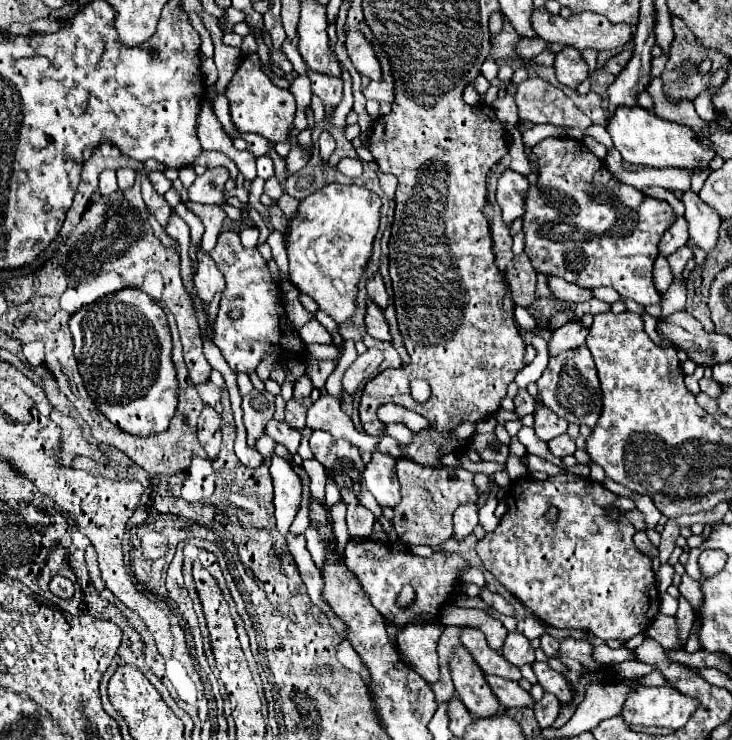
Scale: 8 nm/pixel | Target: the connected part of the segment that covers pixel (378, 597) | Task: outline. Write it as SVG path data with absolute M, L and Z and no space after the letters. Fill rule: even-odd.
M350 538L344 550L346 566L360 578L362 586L366 588L372 604L378 608L378 612L396 626L410 624L416 616L434 620L440 616L442 608L448 604L454 604L458 598L458 586L460 586L460 572L470 568L464 556L454 552L442 552L436 550L430 558L416 556L406 550L394 548L390 542L372 542L376 538ZM404 584L412 584L416 590L416 600L410 608L402 610L396 606L396 596L402 590ZM438 602L438 606L434 606Z

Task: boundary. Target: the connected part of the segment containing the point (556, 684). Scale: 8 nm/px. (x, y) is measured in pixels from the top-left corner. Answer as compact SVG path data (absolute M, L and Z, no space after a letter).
M534 662L532 668L534 668L538 682L542 684L546 692L556 694L562 702L568 702L568 698L572 698L572 690L568 690L568 682L564 682L562 674L554 672L546 662Z

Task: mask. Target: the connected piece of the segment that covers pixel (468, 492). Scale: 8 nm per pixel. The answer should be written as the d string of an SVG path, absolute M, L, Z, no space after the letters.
M400 458L396 462L398 482L402 500L394 508L394 526L398 538L406 546L426 544L430 548L438 548L452 536L452 514L460 504L476 502L476 486L474 474L466 472L464 468L448 468L442 466L440 470L432 466L420 466L408 458Z

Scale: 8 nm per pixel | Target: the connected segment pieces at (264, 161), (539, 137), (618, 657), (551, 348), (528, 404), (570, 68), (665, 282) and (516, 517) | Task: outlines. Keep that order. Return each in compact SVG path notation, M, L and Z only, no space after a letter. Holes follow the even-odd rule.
M262 156L258 158L258 176L264 178L264 180L274 176L274 163L270 157Z
M540 124L540 126L532 126L530 130L522 132L522 142L524 142L524 146L532 148L532 146L536 146L538 142L542 142L548 136L564 138L566 136L564 132L566 132L566 128L556 128L556 126L550 126L550 124Z
M606 644L594 646L592 658L596 658L596 662L600 662L602 666L614 666L614 664L620 664L620 662L624 662L624 660L634 660L634 656L632 656L630 650L626 650L626 648L612 650L612 648L608 648Z
M570 322L560 326L558 330L552 332L552 338L548 340L548 356L554 358L564 350L584 346L586 336L588 336L588 330L580 322Z
M518 390L516 398L514 398L514 412L522 418L530 412L534 412L536 404L534 404L534 398L528 394L528 390Z
M564 48L554 60L556 78L568 88L578 88L588 78L588 64L576 48Z
M658 256L656 264L654 264L654 286L656 290L662 294L670 288L674 276L672 276L672 270L670 270L670 264L666 260L666 256Z
M562 472L562 474L558 474L558 476L550 476L550 478L544 480L544 482L534 480L534 478L520 478L520 480L512 482L510 496L508 496L504 502L506 502L506 506L508 506L504 518L500 520L500 524L496 526L494 532L488 532L482 540L478 540L476 552L478 552L484 568L486 568L488 572L492 572L492 574L496 576L496 580L498 580L502 586L506 586L506 588L526 606L528 612L532 612L532 614L538 616L540 620L546 620L548 626L588 630L590 634L602 638L602 640L628 640L628 638L632 638L632 636L636 636L636 634L640 634L640 632L646 632L646 628L650 626L650 622L652 622L652 620L658 616L658 612L660 612L660 596L658 596L658 588L656 588L656 576L654 576L654 572L652 572L652 560L634 546L632 536L634 536L636 528L630 524L628 518L610 520L610 518L604 514L604 510L606 510L608 506L616 506L616 508L620 508L620 510L624 510L624 512L636 508L632 498L620 498L620 496L612 494L610 490L606 490L600 482L594 482L594 480L590 480L590 478L582 478L582 476L574 476L574 474ZM550 506L554 506L554 508L560 512L560 516L558 516L554 522L550 522L550 520L544 518L544 510L548 510Z

